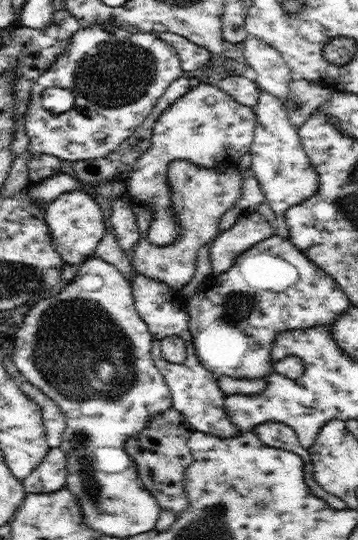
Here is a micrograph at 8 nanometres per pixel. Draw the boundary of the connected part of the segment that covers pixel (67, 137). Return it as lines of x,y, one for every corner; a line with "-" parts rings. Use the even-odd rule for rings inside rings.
91,25
73,34
64,55
55,56
55,60
31,87
31,100
25,110
25,131
30,139
29,149
35,153
47,153
65,161
85,159
103,159
113,153
152,112
157,100
165,89
180,79
185,71
180,64
177,51
164,42
158,34
129,33
115,25
-
49,87
61,87
73,93
73,108
63,113
54,114
43,107
41,94

